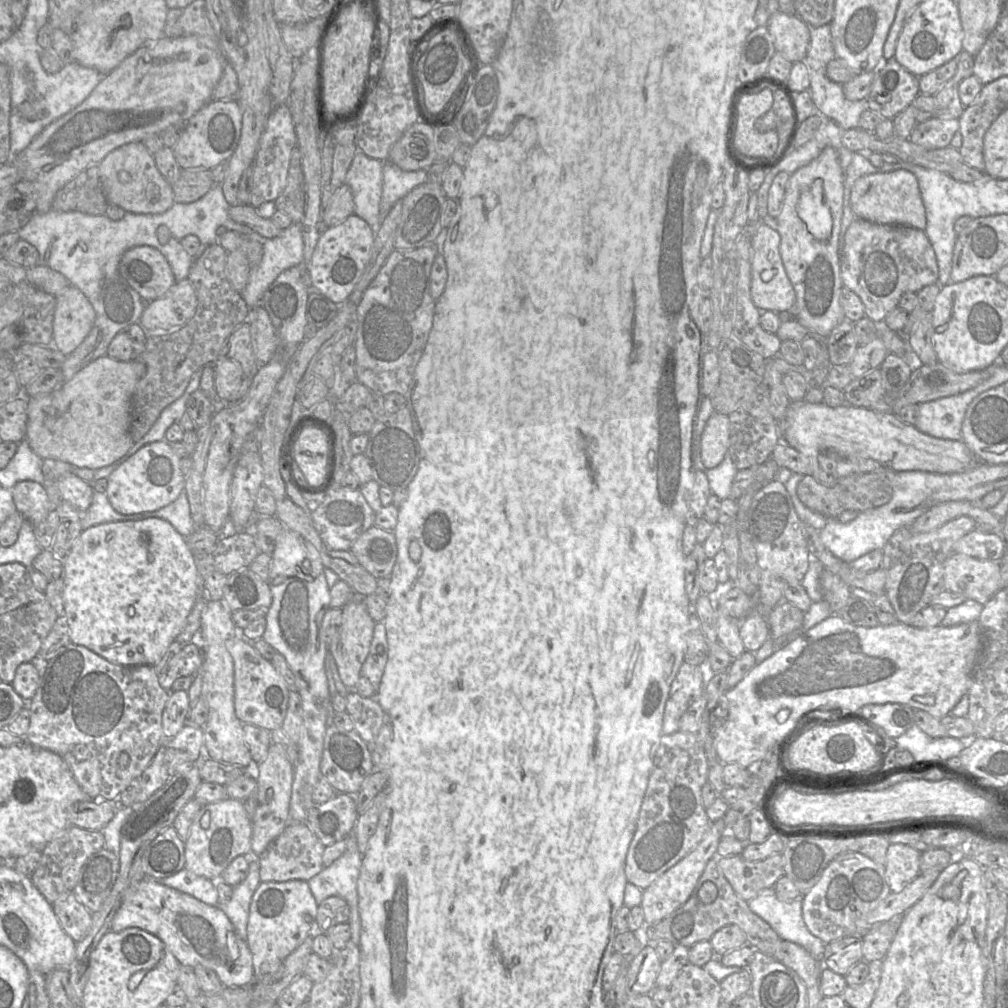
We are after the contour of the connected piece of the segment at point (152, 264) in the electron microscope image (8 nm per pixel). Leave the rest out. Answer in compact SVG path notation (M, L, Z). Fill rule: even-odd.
M147 245L128 249L119 262L119 273L144 301L159 299L176 283L164 255Z

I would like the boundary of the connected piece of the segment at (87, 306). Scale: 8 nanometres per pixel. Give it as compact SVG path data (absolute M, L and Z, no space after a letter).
M72 284L55 297L53 346L68 356L90 333L96 315L88 298Z

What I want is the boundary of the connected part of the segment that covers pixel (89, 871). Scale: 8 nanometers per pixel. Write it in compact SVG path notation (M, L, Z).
M102 848L83 864L73 893L90 913L100 909L110 894L120 868L119 856Z

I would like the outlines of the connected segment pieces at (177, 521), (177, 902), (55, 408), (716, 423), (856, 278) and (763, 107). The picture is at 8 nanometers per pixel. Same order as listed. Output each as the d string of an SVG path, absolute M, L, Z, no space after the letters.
M184 490L172 503L159 510L133 515L138 515L140 520L147 518L164 519L183 537L189 536L194 532L194 523L191 517L190 505Z
M144 878L137 886L126 889L120 907L112 919L110 931L120 932L133 927L158 937L181 965L191 968L202 965L213 970L225 988L249 986L255 979L252 954L248 945L237 935L231 921L218 905L207 905L188 894L161 884L160 881Z
M105 355L81 369L70 381L53 392L26 398L26 440L30 448L42 459L61 460L78 468L97 470L113 464L133 445L130 435L131 402L137 383L144 374L145 365L138 359L118 361Z
M714 412L707 420L701 434L701 461L708 469L718 466L728 453L730 444L730 419L728 415Z
M855 219L846 230L839 262L843 286L859 296L865 307L865 317L875 323L883 321L898 306L905 292L917 293L923 287L938 282L938 264L932 244L923 230L907 225L878 224Z
M771 90L744 96L736 109L732 152L739 160L766 160L779 143L775 129L760 132L755 128L758 118L765 115L774 102Z

